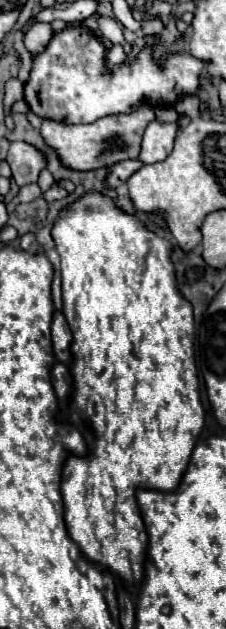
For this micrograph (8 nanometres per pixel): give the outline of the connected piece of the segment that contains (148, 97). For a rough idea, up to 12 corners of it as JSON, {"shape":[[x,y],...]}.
{"shape":[[87,27],[33,55],[25,101],[41,119],[93,123],[197,95],[207,61],[105,65]]}

